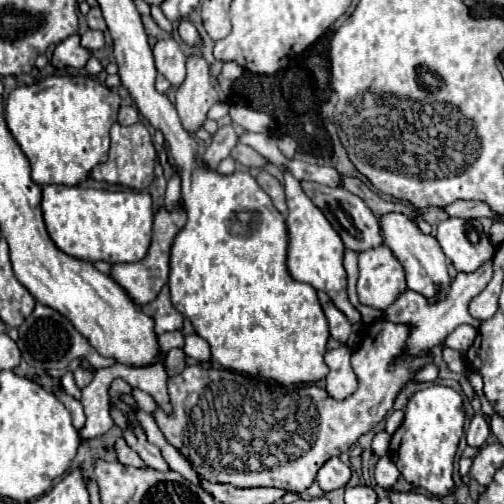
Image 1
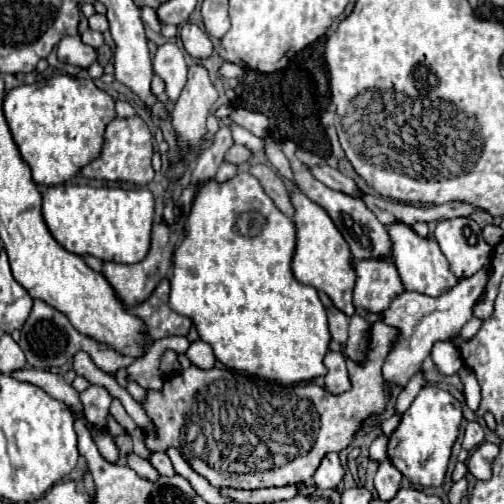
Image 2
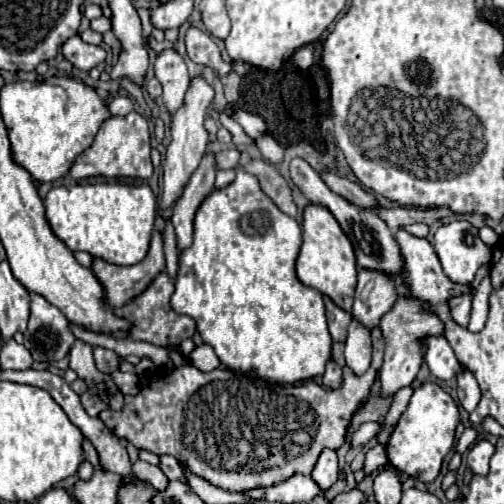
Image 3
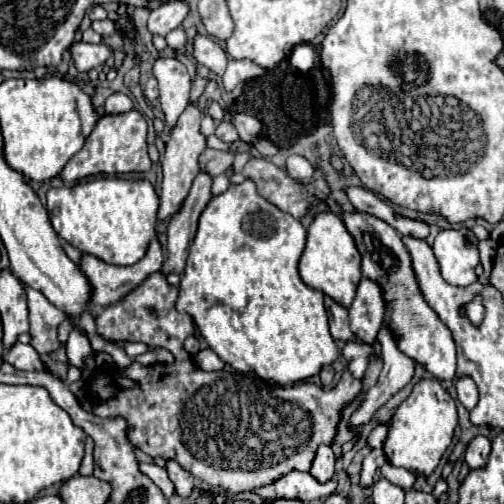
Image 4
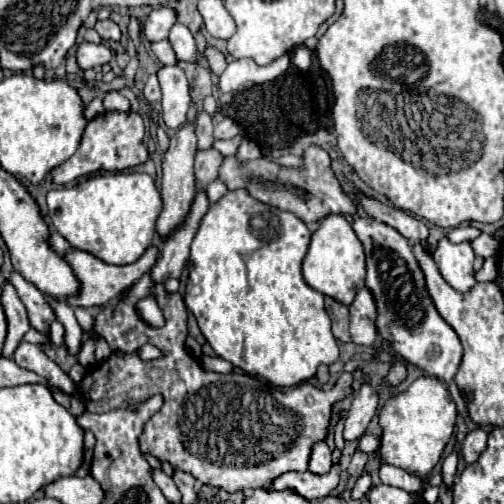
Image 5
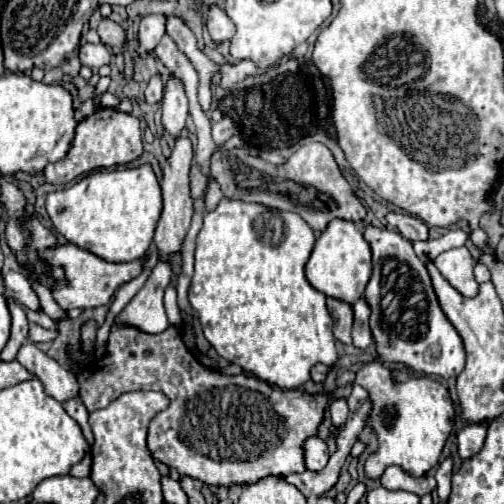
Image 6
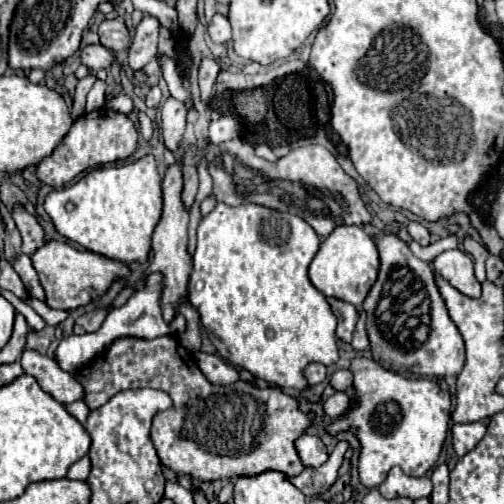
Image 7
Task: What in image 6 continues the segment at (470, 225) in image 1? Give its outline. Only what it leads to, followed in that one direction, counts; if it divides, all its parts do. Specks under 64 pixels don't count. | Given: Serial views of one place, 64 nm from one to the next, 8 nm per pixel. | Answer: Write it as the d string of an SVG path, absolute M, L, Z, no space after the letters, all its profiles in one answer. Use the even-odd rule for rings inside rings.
M466 246L446 250L438 254L434 260L436 268L440 274L464 296L476 296L478 284L474 280L472 268L474 268L474 258Z

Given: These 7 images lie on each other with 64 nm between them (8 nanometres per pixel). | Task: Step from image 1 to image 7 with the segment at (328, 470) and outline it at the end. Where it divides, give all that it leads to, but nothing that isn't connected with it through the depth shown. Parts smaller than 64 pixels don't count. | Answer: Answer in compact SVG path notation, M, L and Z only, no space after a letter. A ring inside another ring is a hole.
M310 434L300 436L296 440L296 450L300 450L298 454L306 468L318 468L328 460L328 450L318 436L310 436Z

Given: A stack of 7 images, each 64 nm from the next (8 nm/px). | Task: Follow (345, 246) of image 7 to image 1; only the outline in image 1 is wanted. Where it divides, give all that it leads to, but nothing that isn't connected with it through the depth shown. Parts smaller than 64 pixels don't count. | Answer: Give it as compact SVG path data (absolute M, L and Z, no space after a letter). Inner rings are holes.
M288 172L284 174L284 190L286 190L286 202L288 202L288 214L286 214L286 228L288 228L288 256L286 264L290 270L290 276L298 282L306 282L314 286L316 290L324 290L334 306L346 314L346 318L352 324L362 322L362 314L350 304L346 296L346 270L342 266L342 252L344 242L340 240L338 232L332 228L332 224L326 220L326 216L320 212L318 206L310 202L310 198L304 194L300 182L292 178Z

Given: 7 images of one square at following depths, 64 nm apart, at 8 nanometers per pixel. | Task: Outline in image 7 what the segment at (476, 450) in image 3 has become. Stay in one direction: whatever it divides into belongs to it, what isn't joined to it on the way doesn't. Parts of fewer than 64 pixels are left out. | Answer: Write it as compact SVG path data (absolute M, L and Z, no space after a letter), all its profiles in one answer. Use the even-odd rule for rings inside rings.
M472 422L472 424L454 424L452 426L452 442L454 450L458 456L466 456L476 444L484 438L486 426L482 422Z

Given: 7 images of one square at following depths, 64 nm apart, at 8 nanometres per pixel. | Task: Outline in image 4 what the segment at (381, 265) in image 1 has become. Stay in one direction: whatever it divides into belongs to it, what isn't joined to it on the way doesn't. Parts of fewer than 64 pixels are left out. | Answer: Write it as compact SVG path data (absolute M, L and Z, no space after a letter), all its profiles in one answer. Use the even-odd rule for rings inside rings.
M362 278L356 298L348 308L348 312L350 312L352 332L364 342L372 344L388 312L388 302L384 300L382 288L374 280Z

